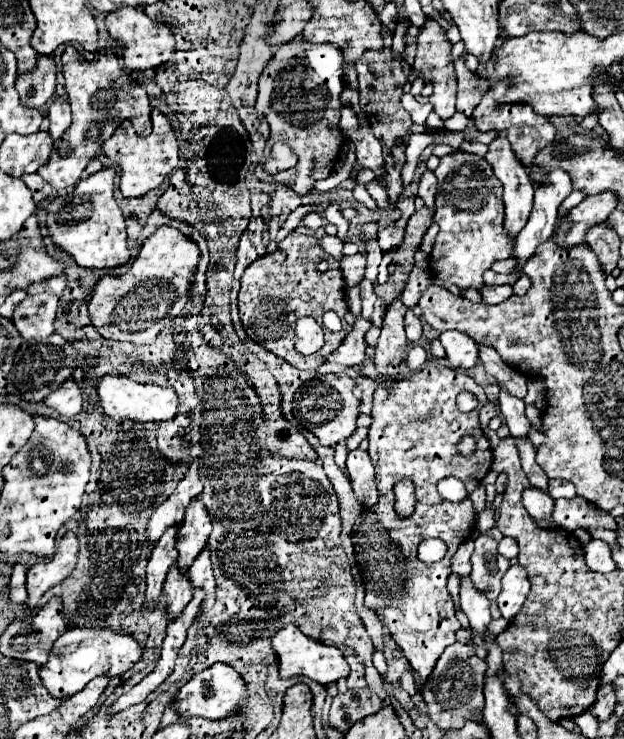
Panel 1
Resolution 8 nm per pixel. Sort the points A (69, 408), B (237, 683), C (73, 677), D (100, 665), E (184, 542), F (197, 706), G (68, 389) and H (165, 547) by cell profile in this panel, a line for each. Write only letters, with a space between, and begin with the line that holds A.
A G
B F
C D
E
H

